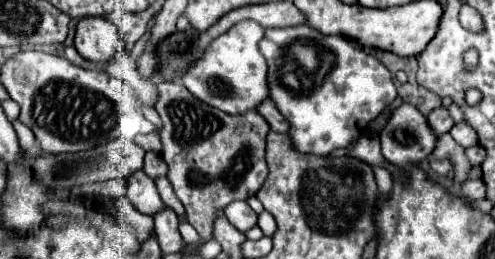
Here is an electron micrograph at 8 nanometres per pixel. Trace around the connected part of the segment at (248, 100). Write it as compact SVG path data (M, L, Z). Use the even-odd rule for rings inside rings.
M244 20L234 24L228 32L224 32L222 36L218 36L208 48L206 52L196 60L196 64L192 64L184 76L182 76L182 84L202 102L226 112L226 114L246 114L248 110L256 110L256 106L260 106L266 98L270 98L268 94L268 64L264 62L264 56L258 50L258 40L264 38L264 28L252 20Z

